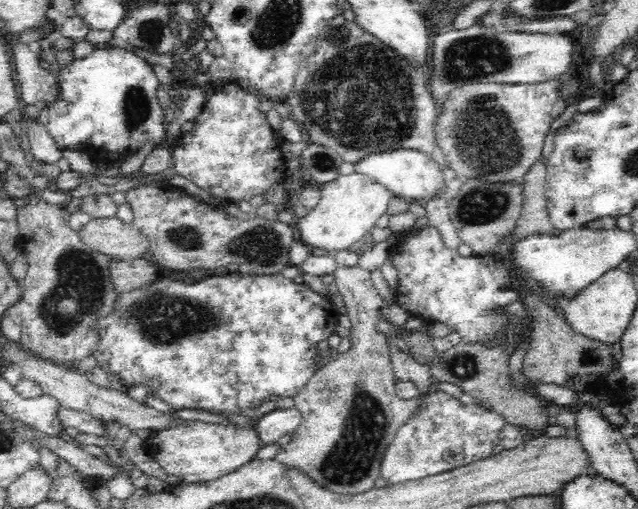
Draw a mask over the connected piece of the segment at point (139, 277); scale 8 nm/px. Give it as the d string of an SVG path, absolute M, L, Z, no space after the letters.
M148 258L146 260L134 260L134 262L114 262L110 264L110 274L112 274L112 284L116 292L126 292L144 284L156 282L160 272L160 266L152 264Z

